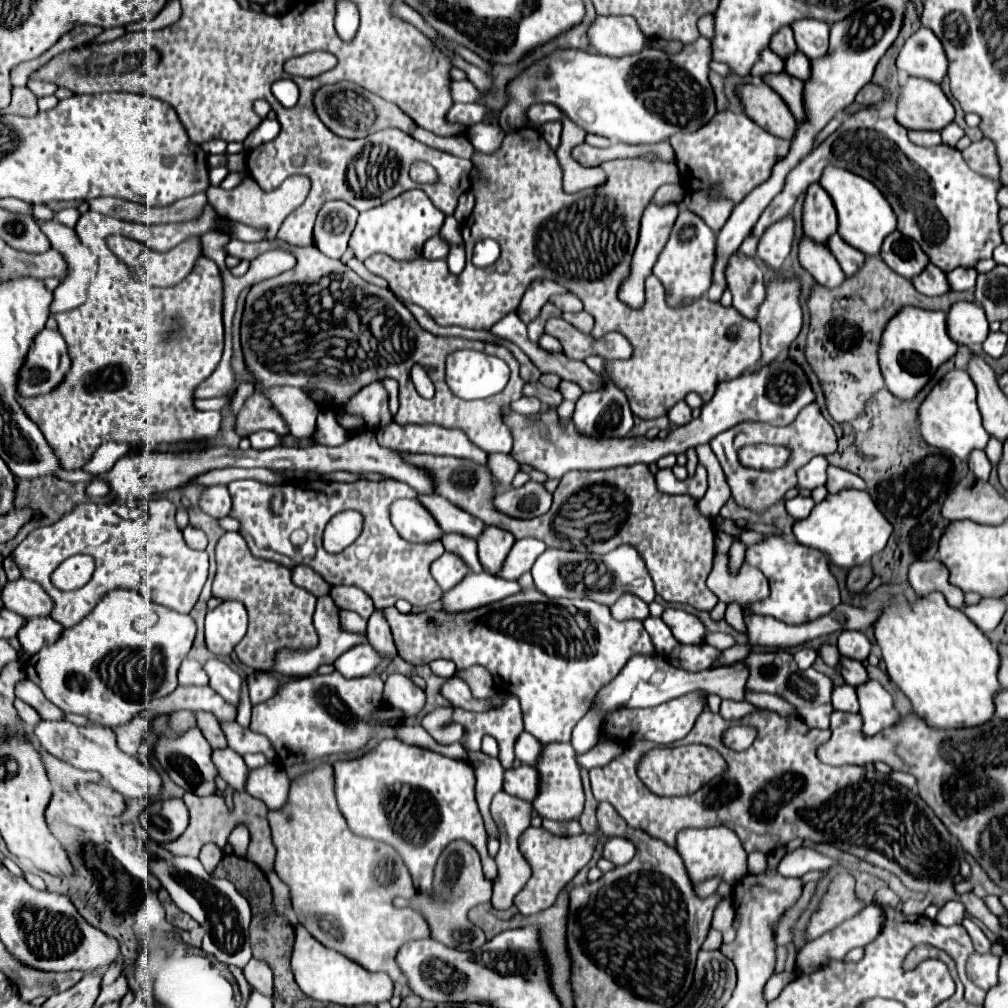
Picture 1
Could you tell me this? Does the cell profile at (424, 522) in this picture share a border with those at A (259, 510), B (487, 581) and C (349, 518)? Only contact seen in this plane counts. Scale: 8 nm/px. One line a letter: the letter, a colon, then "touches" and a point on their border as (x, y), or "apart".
A: touches (398, 531)
B: apart
C: apart

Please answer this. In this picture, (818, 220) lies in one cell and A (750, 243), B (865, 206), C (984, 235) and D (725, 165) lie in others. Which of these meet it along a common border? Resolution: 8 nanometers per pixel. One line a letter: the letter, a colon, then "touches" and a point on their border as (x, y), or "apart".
A: apart
B: touches (833, 205)
C: touches (810, 185)
D: apart

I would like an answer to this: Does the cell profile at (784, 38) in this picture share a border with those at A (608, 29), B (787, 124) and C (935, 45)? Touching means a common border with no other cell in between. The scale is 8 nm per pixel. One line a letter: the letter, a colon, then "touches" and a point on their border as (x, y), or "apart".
A: apart
B: apart
C: apart

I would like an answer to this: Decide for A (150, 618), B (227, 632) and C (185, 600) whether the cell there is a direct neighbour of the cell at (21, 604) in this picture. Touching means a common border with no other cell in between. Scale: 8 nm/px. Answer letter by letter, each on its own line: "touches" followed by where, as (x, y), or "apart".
A: apart
B: apart
C: touches (43, 589)

